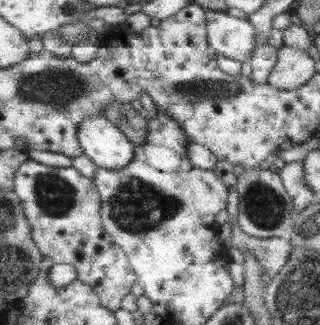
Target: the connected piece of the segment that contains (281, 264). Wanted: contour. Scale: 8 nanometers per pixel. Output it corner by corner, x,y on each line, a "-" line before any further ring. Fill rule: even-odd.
238,224
234,225
231,245
241,251
254,252
272,278
285,269
293,252
290,236
262,239
248,235

